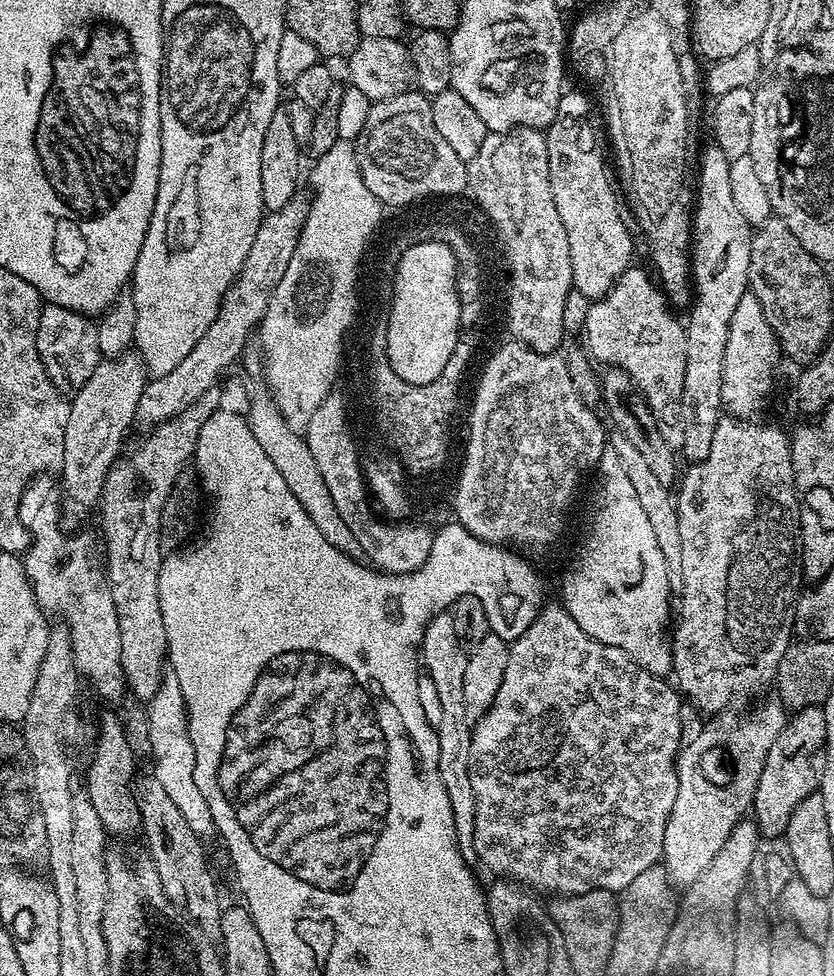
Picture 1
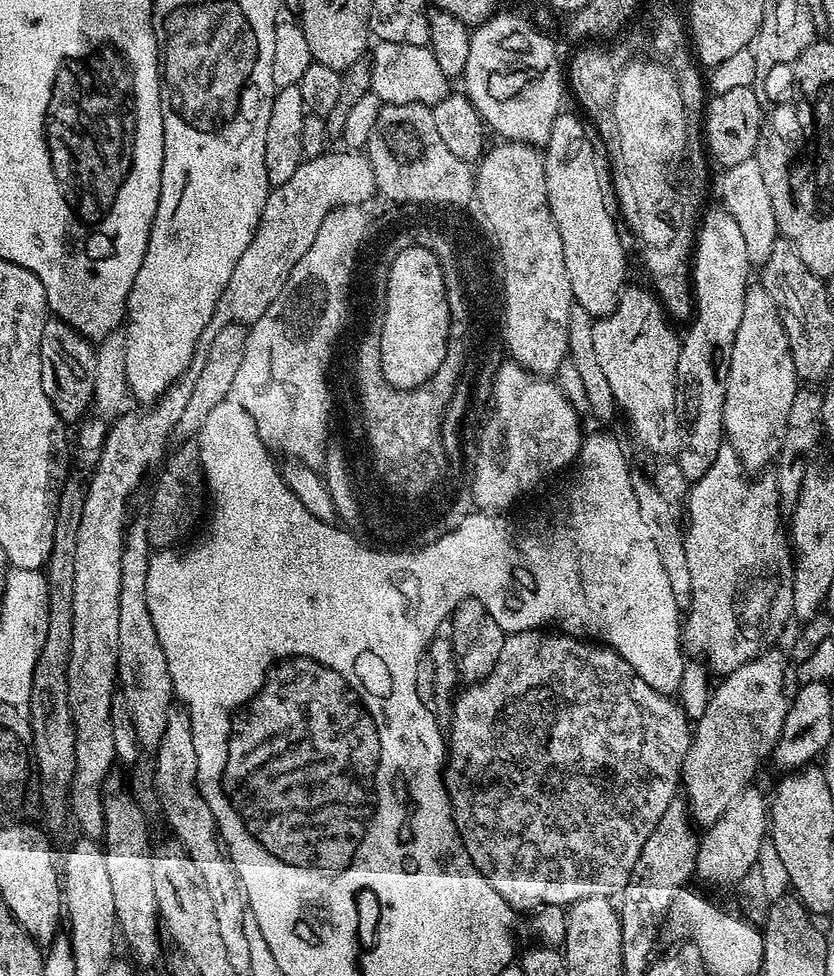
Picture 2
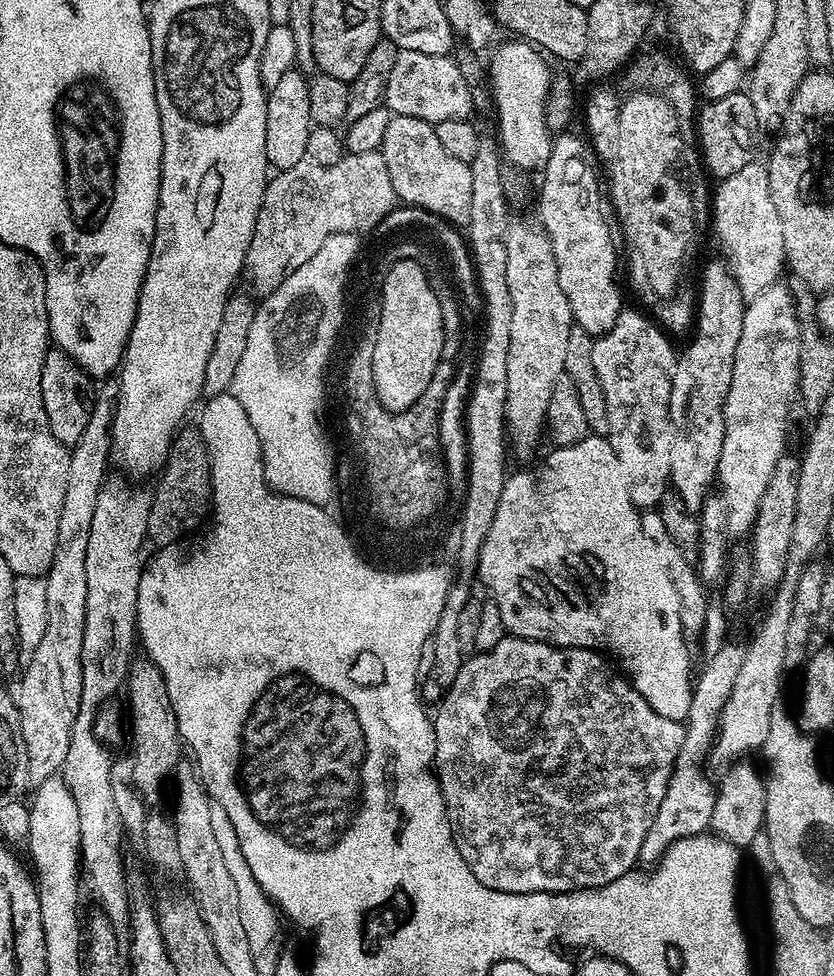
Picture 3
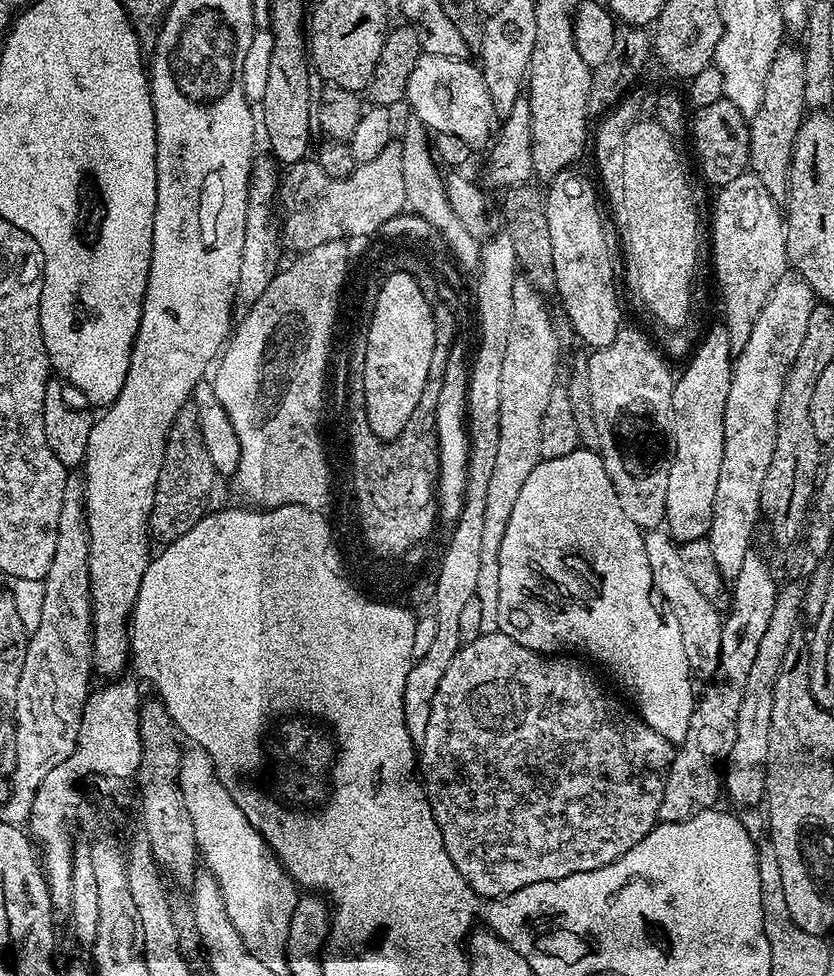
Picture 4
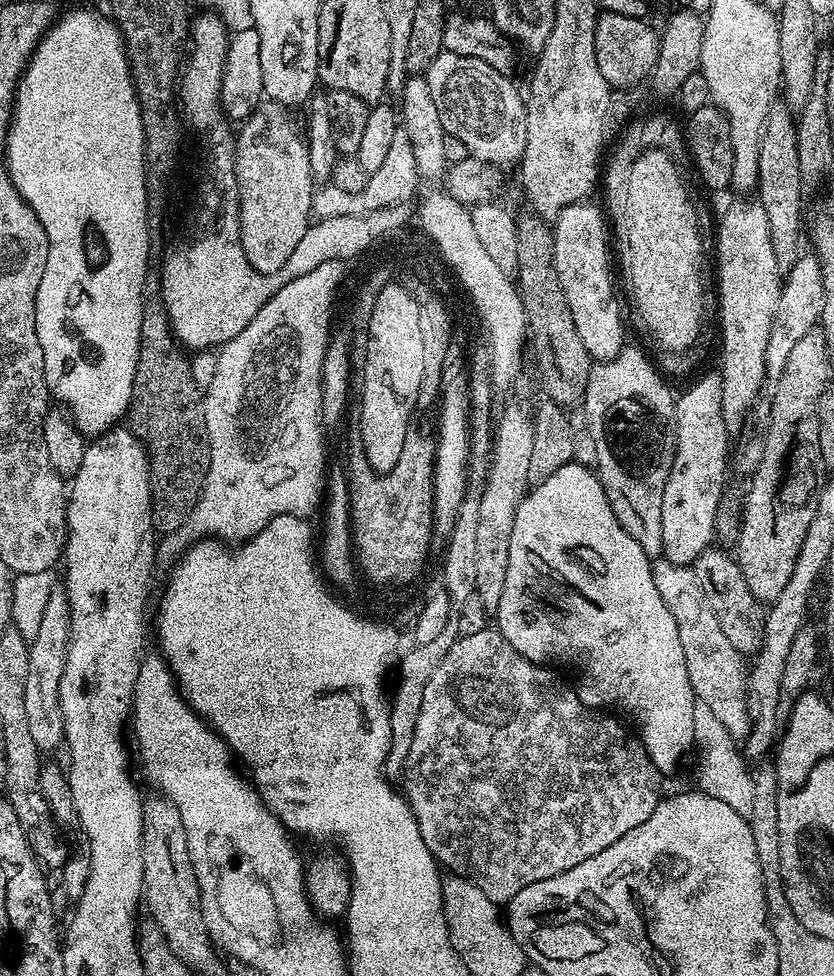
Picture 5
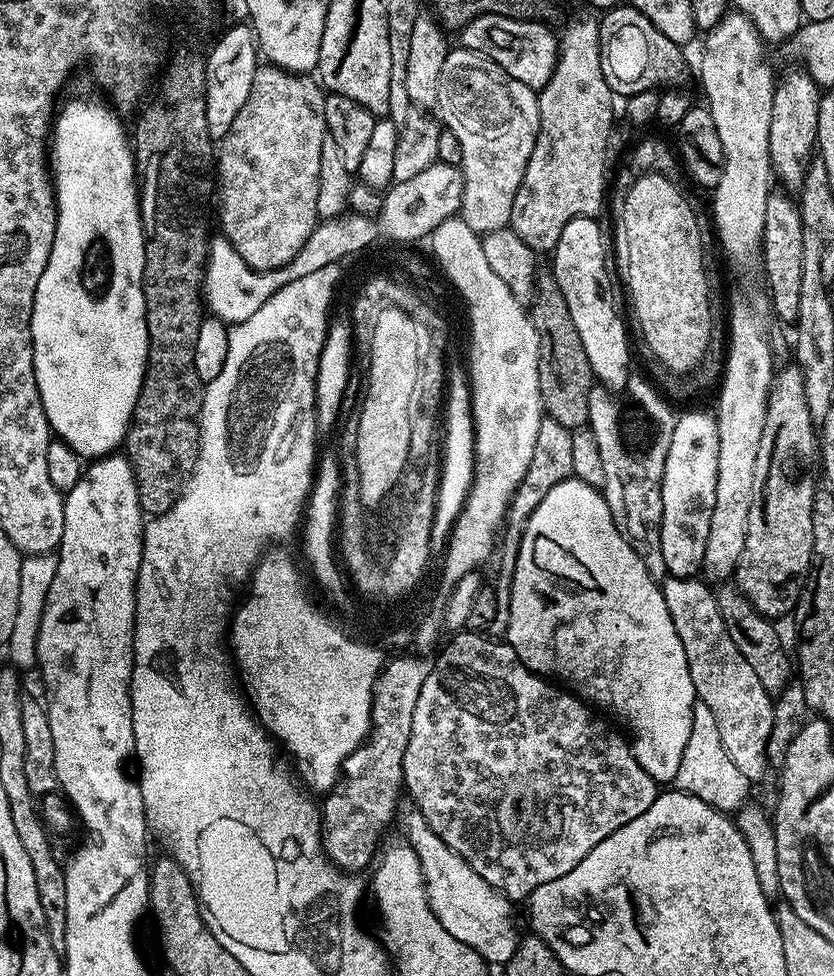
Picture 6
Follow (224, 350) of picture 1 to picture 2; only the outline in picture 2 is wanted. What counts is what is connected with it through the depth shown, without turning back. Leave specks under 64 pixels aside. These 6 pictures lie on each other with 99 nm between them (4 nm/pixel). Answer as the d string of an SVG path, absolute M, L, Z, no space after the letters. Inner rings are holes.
M339 150L340 152L325 151L323 156L313 160L305 160L294 170L294 175L282 186L272 188L268 201L262 210L262 218L258 222L258 230L246 246L242 258L238 258L238 266L234 266L234 274L230 274L230 282L226 282L226 290L222 290L222 298L216 303L216 313L210 318L206 330L202 330L200 341L196 344L196 352L186 371L180 379L168 387L155 404L140 410L137 416L125 414L111 421L108 434L104 438L103 447L98 452L100 461L96 464L96 473L88 484L88 492L83 495L83 510L81 526L78 527L77 546L75 549L74 567L74 596L73 596L73 644L70 646L68 668L68 700L72 713L74 732L74 766L73 780L69 787L68 806L71 819L80 823L85 837L99 841L104 834L103 820L103 782L108 773L113 771L117 763L114 748L114 735L110 726L112 701L118 692L116 679L116 659L118 658L118 596L122 590L122 550L126 539L128 521L128 499L140 488L140 483L148 476L152 467L159 465L169 451L168 439L180 427L182 410L190 403L190 394L194 394L194 384L198 382L198 374L202 374L202 366L206 366L206 356L214 336L226 326L237 322L248 326L252 321L262 318L266 310L270 310L270 302L282 294L282 286L286 286L286 278L290 278L290 270L298 266L302 254L310 250L314 237L318 235L318 226L331 214L333 208L345 206L364 206L371 196L377 195L374 170L370 166L367 155L360 150Z

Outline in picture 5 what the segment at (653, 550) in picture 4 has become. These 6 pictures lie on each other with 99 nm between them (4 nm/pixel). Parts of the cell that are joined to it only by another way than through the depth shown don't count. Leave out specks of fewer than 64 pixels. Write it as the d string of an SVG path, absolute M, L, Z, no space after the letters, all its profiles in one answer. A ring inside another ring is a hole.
M656 558L652 560L652 573L654 586L658 586L658 594L662 594L662 602L666 602L666 610L670 610L674 626L678 626L678 642L682 642L682 658L686 658L692 695L699 703L710 706L718 722L726 726L735 740L743 741L752 728L747 708L749 665L746 657L734 650L733 644L726 639L718 614L714 614L714 606L710 606L710 598L706 598L706 590L702 590L702 581L691 566Z

